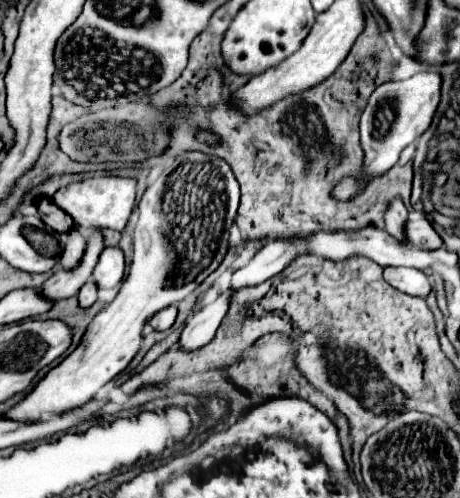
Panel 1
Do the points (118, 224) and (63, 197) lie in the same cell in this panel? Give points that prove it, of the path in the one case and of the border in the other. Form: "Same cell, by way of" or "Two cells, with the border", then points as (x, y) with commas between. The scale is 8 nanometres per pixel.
Same cell, by way of (101, 220)

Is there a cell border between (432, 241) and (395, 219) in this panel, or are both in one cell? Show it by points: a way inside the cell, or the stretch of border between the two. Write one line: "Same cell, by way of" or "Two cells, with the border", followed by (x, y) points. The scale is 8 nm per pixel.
Two cells, with the border (407, 243), (407, 240), (404, 236), (404, 224), (408, 218)

